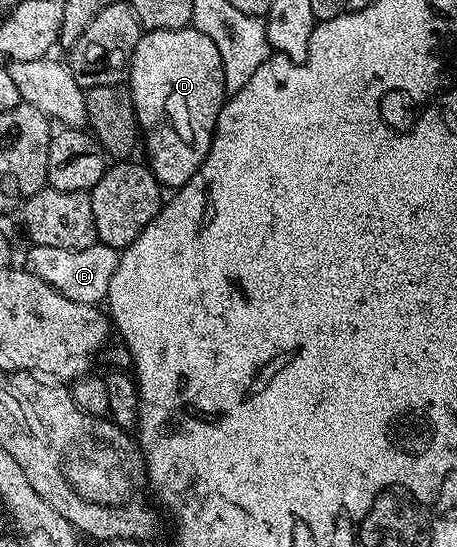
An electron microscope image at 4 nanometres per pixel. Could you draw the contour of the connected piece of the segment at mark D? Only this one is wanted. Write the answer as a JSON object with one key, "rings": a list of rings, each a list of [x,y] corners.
{"rings":[[[193,27],[152,29],[143,32],[132,51],[128,81],[129,77],[130,98],[144,149],[146,145],[145,160],[159,185],[177,191],[204,163],[216,119],[228,96],[222,83],[220,51],[208,35]]]}

